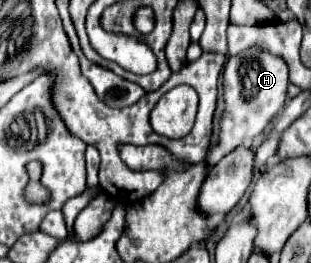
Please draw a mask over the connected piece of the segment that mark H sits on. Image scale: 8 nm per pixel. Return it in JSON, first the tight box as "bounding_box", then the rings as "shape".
{"bounding_box":[207,49,289,163],"shape":[[[249,49],[241,55],[229,57],[225,71],[223,71],[225,111],[219,123],[219,141],[217,141],[217,147],[209,151],[207,157],[215,159],[217,163],[223,155],[231,153],[235,147],[263,133],[265,127],[271,123],[271,119],[283,109],[287,85],[289,85],[287,65],[281,57],[263,53],[259,49]]]}

